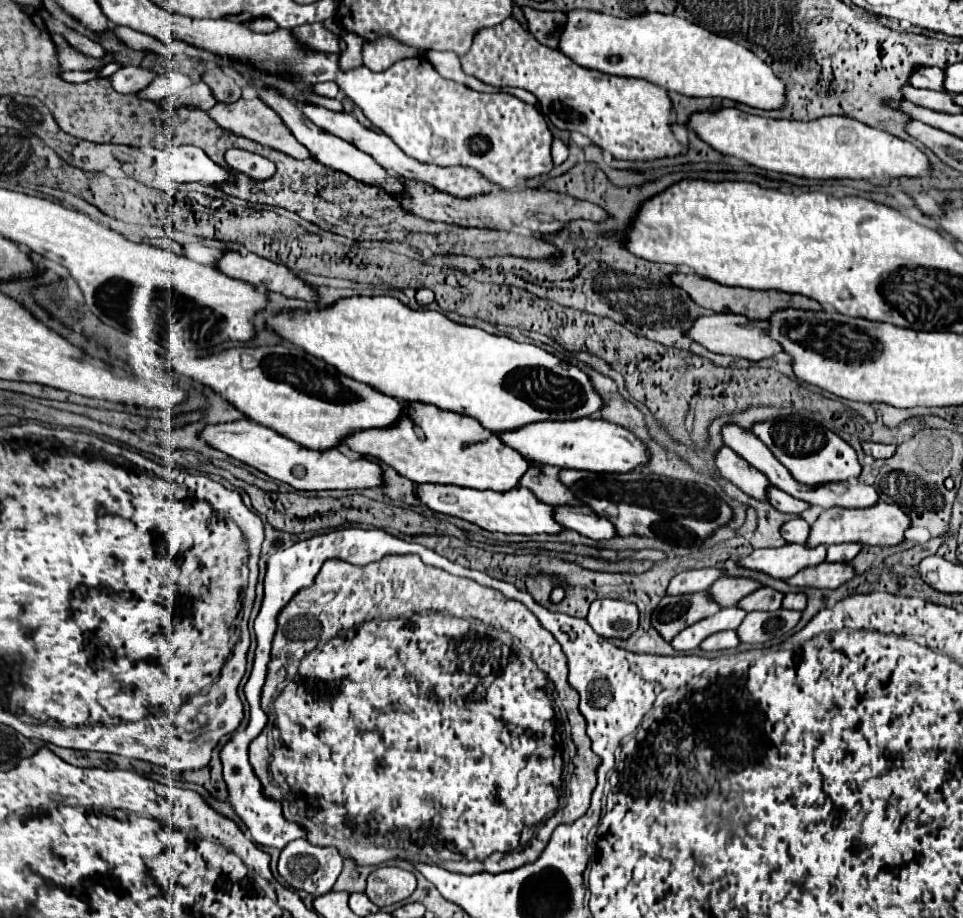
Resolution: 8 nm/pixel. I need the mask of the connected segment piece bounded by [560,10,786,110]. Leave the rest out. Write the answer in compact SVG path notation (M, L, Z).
M574 10L574 14L568 14L566 30L562 32L562 38L560 38L560 50L582 68L624 76L624 78L648 80L656 86L662 86L666 90L672 90L684 96L728 98L758 110L780 110L786 106L786 84L752 50L740 46L730 38L712 34L674 14L654 12L654 14L634 16L634 18L614 18L614 16L598 14L590 10Z

